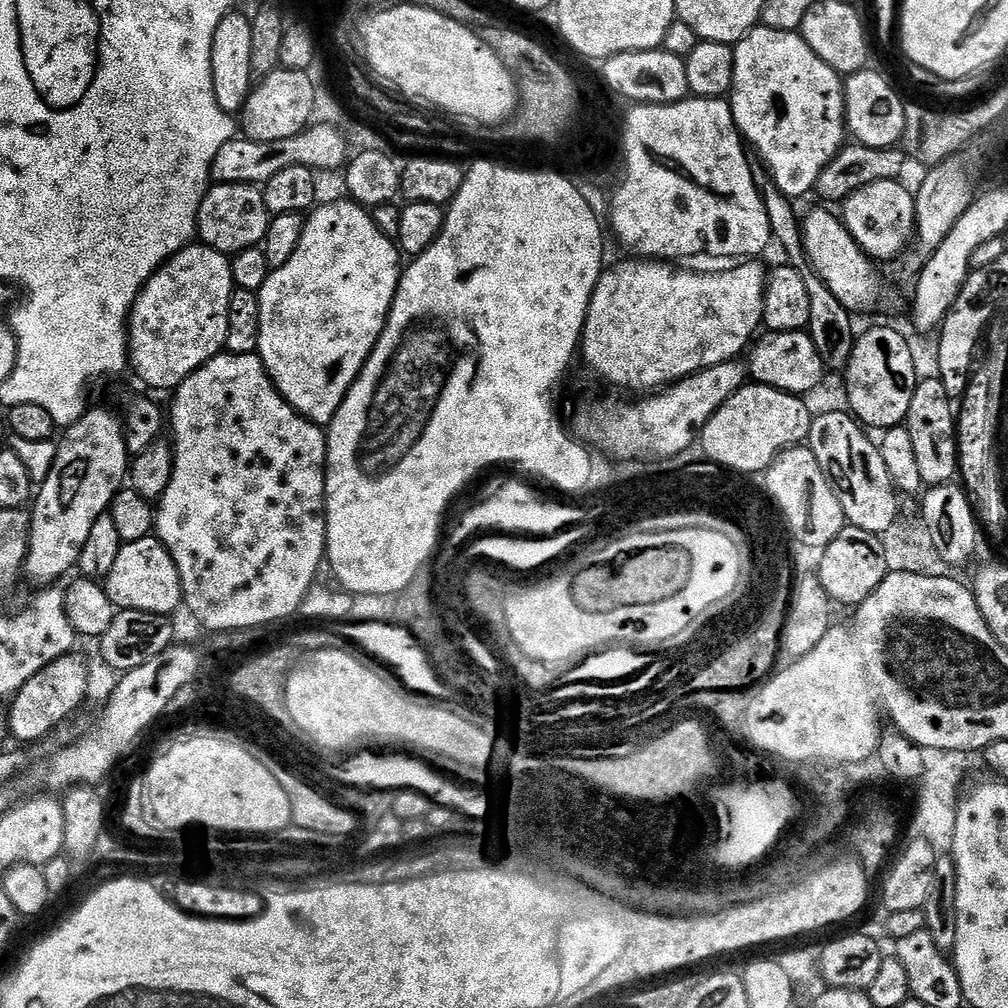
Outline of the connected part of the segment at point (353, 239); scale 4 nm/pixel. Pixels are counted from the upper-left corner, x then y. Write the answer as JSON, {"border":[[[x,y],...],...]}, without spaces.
{"border":[[[343,199],[336,200],[333,204],[322,205],[323,203],[321,203],[315,210],[307,213],[304,229],[302,230],[302,238],[298,242],[298,250],[294,250],[294,254],[290,254],[290,262],[286,262],[286,266],[273,268],[269,271],[266,282],[261,286],[258,293],[260,305],[262,306],[259,358],[264,364],[266,371],[268,371],[268,377],[272,379],[272,383],[283,394],[285,402],[295,412],[321,426],[327,426],[332,423],[338,406],[342,406],[350,386],[360,377],[360,372],[364,369],[365,362],[370,358],[378,338],[384,332],[384,327],[388,325],[388,315],[392,309],[392,303],[396,297],[396,291],[400,285],[400,277],[402,275],[402,263],[400,264],[402,253],[399,247],[391,238],[384,236],[382,230],[378,230],[378,226],[372,221],[372,214],[369,209],[365,208],[363,204],[353,202],[351,199]]]}

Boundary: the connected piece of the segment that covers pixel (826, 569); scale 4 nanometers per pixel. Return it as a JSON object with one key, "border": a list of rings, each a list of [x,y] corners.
{"border":[[[844,527],[838,534],[838,538],[834,538],[834,542],[830,542],[827,548],[819,553],[819,556],[819,578],[822,586],[825,587],[837,605],[860,605],[863,600],[870,598],[873,590],[889,574],[888,563],[886,562],[886,546],[883,539],[877,533],[867,532],[861,528]]]}

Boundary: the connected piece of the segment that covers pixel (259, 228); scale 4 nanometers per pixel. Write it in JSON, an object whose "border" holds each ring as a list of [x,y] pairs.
{"border":[[[213,183],[200,207],[196,231],[199,239],[209,248],[225,254],[235,254],[263,245],[269,219],[263,191],[257,185]]]}

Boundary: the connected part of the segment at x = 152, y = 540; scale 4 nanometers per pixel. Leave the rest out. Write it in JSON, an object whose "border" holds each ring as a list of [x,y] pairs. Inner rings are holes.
{"border":[[[155,535],[138,538],[138,542],[121,543],[118,559],[102,587],[109,601],[120,610],[146,610],[150,614],[171,617],[172,611],[181,607],[184,591],[178,578],[178,566],[166,550],[166,546]]]}

